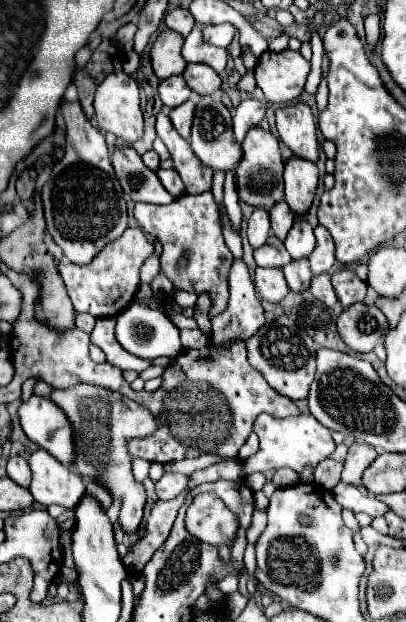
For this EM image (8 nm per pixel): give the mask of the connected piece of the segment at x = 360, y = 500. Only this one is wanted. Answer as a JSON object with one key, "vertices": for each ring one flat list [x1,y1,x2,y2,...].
{"vertices":[[342,482,336,484,336,488,332,490,332,494,334,494,334,498,342,504,342,508,348,508,348,510,352,510,352,512,364,512,364,514,370,514,372,518,384,516,384,512,390,510,384,502,380,502,380,500,368,496,368,494,362,492,360,488,342,486]]}

